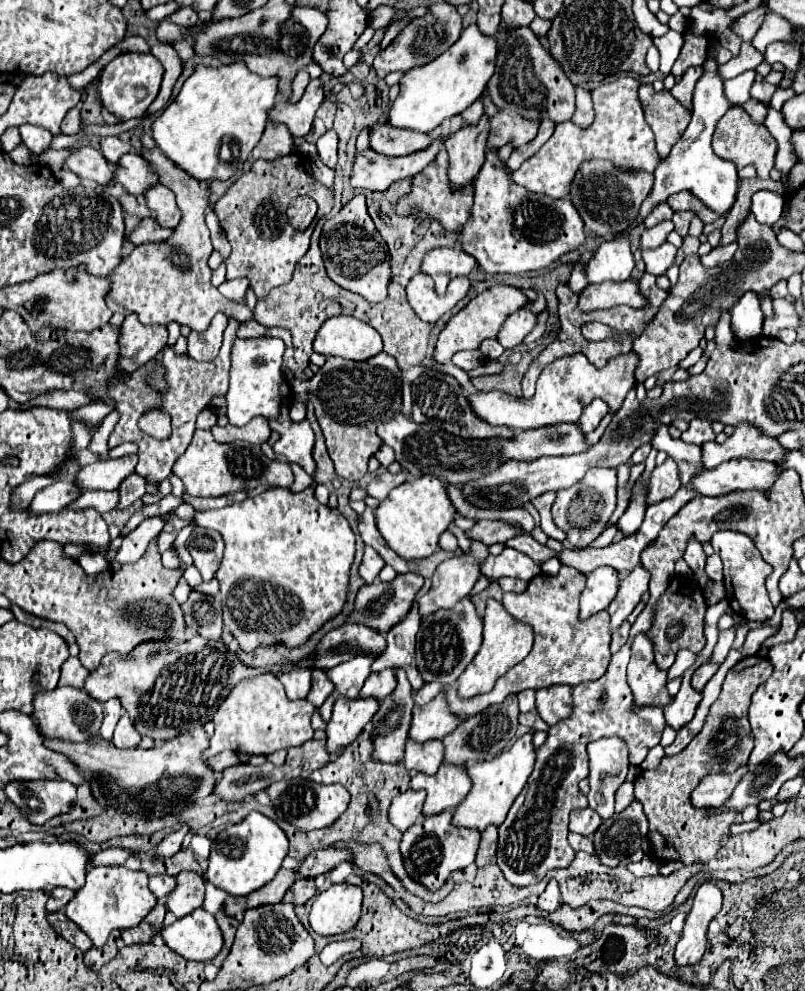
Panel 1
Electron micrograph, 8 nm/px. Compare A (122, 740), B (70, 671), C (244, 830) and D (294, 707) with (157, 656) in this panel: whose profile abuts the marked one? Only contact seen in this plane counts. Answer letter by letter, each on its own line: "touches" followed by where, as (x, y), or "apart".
A: touches (133, 723)
B: touches (85, 679)
C: apart
D: touches (224, 698)

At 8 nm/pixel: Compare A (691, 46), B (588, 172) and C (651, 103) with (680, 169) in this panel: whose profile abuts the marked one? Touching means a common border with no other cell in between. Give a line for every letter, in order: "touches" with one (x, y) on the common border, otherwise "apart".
A: touches (706, 51)
B: touches (645, 197)
C: touches (679, 137)

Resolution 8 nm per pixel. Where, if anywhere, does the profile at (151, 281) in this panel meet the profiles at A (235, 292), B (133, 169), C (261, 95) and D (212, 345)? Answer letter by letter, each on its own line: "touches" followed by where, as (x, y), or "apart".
A: touches (229, 298)
B: touches (152, 167)
C: touches (180, 167)
D: touches (211, 321)

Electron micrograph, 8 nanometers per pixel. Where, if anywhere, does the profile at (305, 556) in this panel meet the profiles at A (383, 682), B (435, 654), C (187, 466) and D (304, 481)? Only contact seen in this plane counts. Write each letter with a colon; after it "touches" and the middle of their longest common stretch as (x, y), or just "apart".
A: apart
B: apart
C: touches (278, 488)
D: touches (300, 490)

